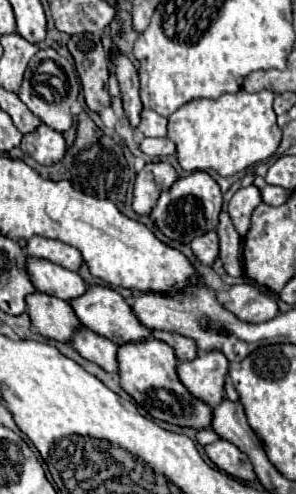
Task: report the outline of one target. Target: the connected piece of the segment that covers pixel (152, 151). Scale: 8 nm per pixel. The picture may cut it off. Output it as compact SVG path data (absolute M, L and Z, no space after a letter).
M143 138L141 150L151 158L163 158L175 154L175 144L169 138Z

